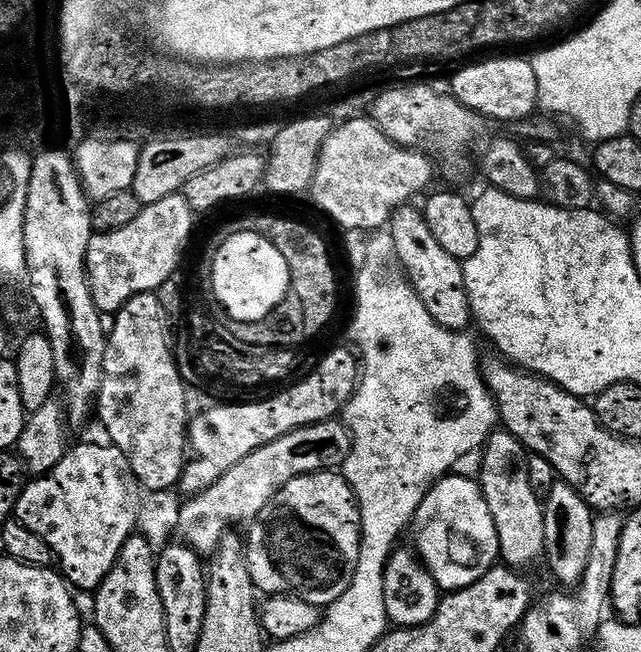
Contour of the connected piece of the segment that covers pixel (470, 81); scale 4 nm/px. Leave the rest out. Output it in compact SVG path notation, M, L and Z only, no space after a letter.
M500 54L491 60L481 60L478 64L465 64L457 67L451 73L451 95L455 96L459 104L470 109L481 118L489 116L492 120L520 120L529 119L532 111L537 111L538 78L534 74L531 59L519 60L512 54Z

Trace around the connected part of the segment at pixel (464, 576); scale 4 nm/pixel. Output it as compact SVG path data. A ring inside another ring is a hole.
M433 490L424 499L420 509L416 511L414 521L416 544L414 543L414 548L441 589L454 593L462 588L469 588L474 582L483 578L490 569L497 567L498 561L501 559L500 543L490 506L484 501L483 495L479 491L458 493L456 501L452 505L444 504L445 498L444 493Z

